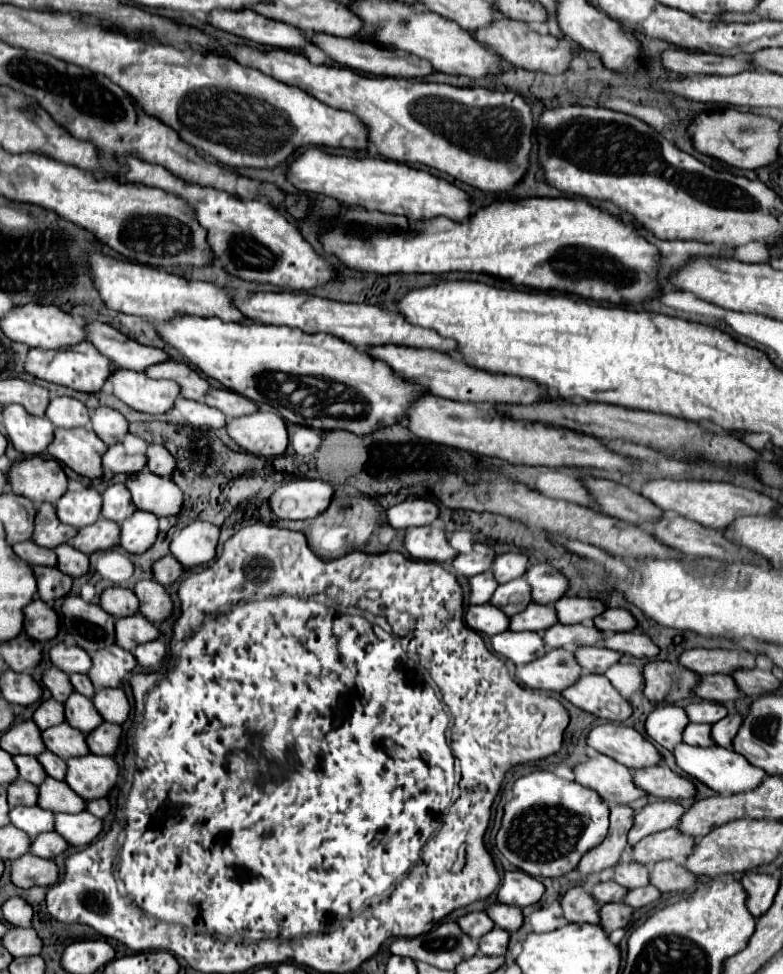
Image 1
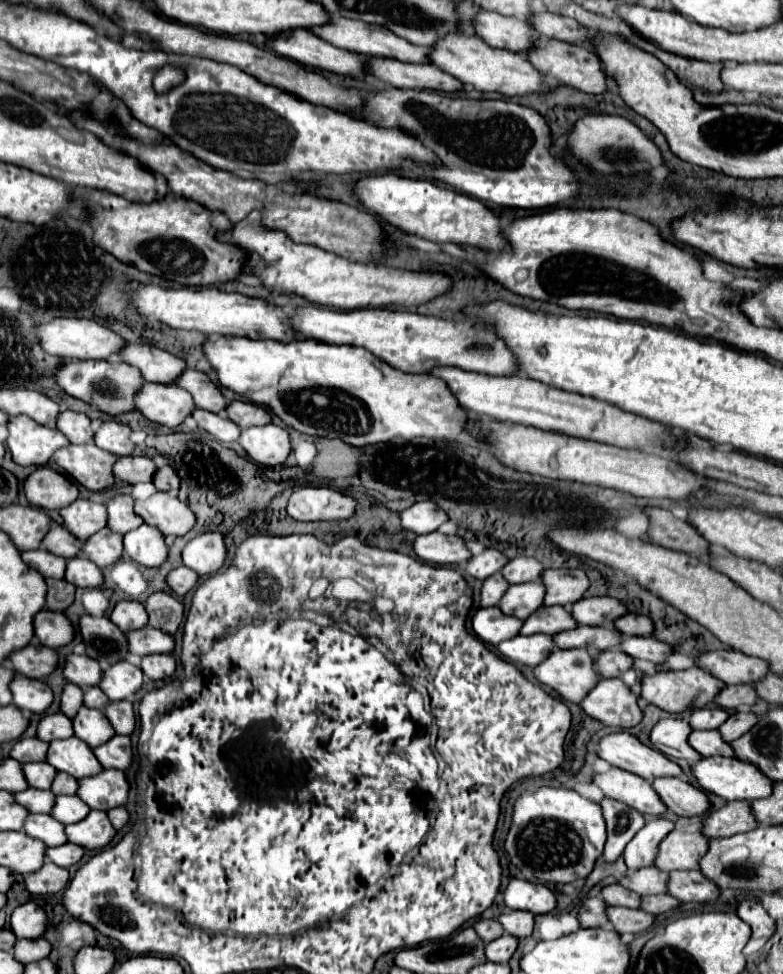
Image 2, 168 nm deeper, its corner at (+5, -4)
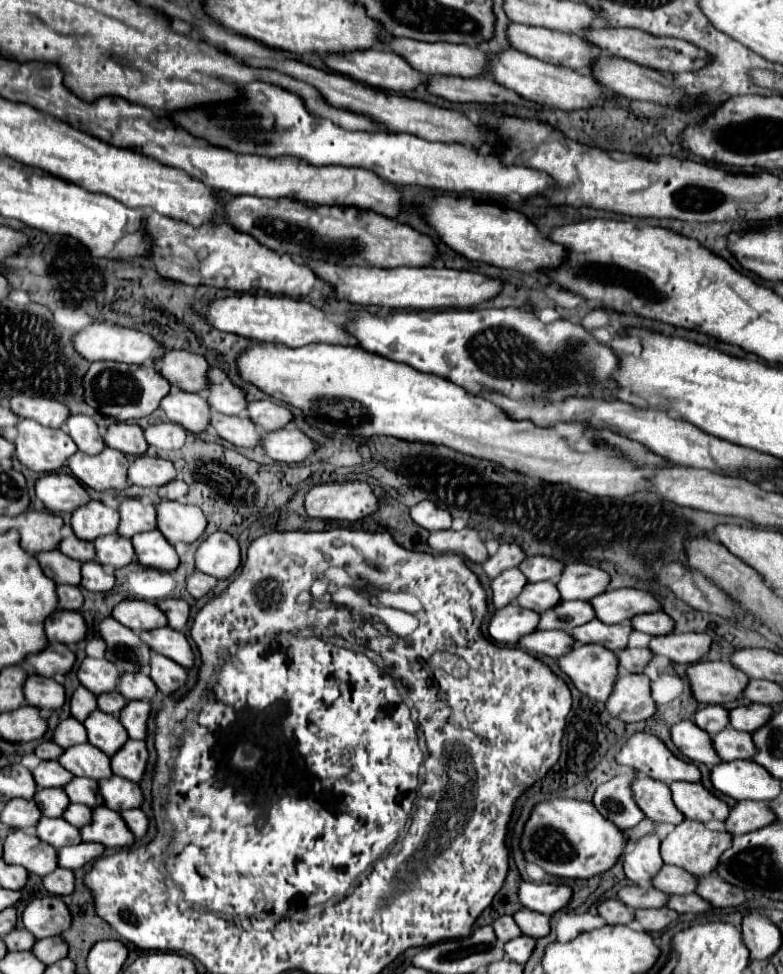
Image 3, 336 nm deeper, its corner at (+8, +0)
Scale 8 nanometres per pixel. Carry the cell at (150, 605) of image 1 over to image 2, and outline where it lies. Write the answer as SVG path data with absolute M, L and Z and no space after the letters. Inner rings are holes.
M150 593L144 601L146 613L150 617L148 625L154 629L160 629L168 635L174 635L182 617L184 617L184 605L168 595L168 593Z

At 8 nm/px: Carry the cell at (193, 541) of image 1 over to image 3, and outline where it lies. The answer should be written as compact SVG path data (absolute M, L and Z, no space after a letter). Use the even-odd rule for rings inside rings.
M213 533L209 535L197 549L195 565L197 571L213 575L217 579L231 577L241 563L241 549L235 537L229 533Z

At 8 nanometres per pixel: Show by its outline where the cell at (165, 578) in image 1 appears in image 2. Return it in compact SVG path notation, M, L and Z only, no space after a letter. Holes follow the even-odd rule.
M176 567L176 569L172 569L166 575L166 583L180 597L186 595L188 591L192 591L194 585L196 585L196 581L198 581L198 575L192 569L188 569L188 567Z

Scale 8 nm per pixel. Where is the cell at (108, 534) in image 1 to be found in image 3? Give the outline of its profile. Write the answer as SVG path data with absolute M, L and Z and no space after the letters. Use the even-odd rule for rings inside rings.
M117 533L99 537L95 541L95 549L97 549L97 561L111 569L127 567L135 559L135 549L131 539L125 539Z

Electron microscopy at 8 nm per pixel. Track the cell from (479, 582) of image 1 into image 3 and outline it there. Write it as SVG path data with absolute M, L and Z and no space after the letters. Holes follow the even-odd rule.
M517 567L501 573L491 583L491 589L493 589L493 605L497 609L501 609L501 607L513 603L513 599L517 597L517 593L523 591L525 583L527 583L527 577Z

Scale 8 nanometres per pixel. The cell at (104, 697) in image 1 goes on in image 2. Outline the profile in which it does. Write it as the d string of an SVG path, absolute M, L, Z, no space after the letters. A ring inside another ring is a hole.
M108 701L108 705L102 709L110 725L114 727L116 733L120 735L130 735L134 731L134 709L132 701Z

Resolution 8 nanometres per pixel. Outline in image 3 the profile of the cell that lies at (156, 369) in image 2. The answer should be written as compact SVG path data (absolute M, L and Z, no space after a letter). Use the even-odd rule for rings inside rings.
M167 351L163 359L155 361L155 369L181 391L201 393L209 387L209 363L201 355L187 351Z

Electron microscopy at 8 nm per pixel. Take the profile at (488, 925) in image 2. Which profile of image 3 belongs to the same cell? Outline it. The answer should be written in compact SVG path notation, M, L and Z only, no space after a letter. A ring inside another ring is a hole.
M511 915L499 917L499 919L493 923L493 929L495 929L495 935L497 935L497 939L499 939L501 943L507 943L509 939L515 939L515 937L523 935Z

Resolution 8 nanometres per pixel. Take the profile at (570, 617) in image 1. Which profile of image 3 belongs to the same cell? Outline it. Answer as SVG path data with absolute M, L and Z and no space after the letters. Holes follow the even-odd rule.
M607 589L591 599L597 619L603 623L623 623L641 613L661 611L661 603L641 589Z

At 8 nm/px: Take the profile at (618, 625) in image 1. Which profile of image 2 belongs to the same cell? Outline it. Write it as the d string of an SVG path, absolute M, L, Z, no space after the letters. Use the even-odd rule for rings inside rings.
M626 613L622 617L618 617L614 621L614 627L622 633L622 635L652 635L652 621L644 615L634 615L634 613Z

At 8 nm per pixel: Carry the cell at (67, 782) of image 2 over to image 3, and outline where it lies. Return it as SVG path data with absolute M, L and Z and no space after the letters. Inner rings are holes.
M75 777L69 785L63 787L65 793L73 803L81 803L87 807L101 807L105 805L103 795L99 793L99 783L85 777Z

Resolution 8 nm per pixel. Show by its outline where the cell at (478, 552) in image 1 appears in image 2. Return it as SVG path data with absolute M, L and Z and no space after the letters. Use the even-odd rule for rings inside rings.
M484 549L480 555L474 555L474 557L466 563L464 573L470 575L470 577L474 577L474 579L480 579L480 581L482 581L484 577L490 577L492 573L500 571L506 561L508 561L508 559L506 559L500 551L496 551L496 549Z

